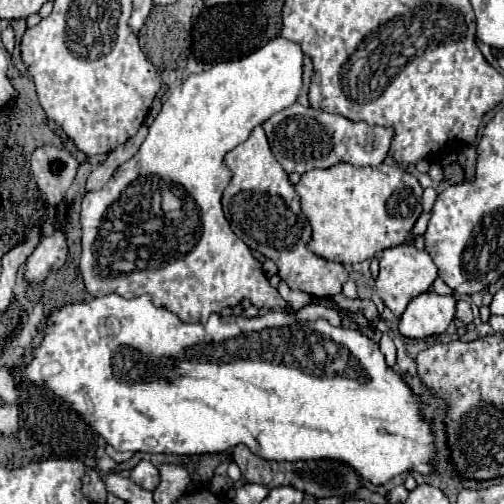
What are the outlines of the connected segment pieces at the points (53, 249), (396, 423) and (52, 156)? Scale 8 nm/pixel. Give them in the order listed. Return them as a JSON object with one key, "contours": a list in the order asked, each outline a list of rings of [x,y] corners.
{"contours":[[[[55,229],[51,235],[45,235],[35,251],[29,255],[25,265],[25,281],[39,283],[51,271],[57,271],[67,259],[67,235],[61,229]]],[[[103,295],[83,303],[63,305],[51,311],[41,343],[31,351],[29,365],[19,365],[11,369],[17,379],[17,389],[21,387],[49,387],[57,399],[65,401],[75,409],[91,429],[101,435],[117,451],[143,451],[143,453],[171,453],[171,455],[207,455],[207,453],[227,453],[235,445],[247,445],[257,457],[265,461],[313,461],[313,459],[333,459],[345,463],[357,471],[357,475],[369,481],[373,487],[385,485],[393,477],[417,471],[419,475],[435,475],[435,433],[431,421],[421,413],[421,397],[405,383],[405,379],[387,365],[379,345],[363,335],[359,329],[335,327],[327,319],[301,321],[291,311],[269,311],[261,317],[221,317],[217,313],[209,315],[207,323],[183,323],[177,315],[163,307],[155,307],[149,295],[137,299],[123,299],[119,295]]],[[[43,145],[31,157],[31,173],[47,207],[55,207],[75,179],[79,161],[65,149]]]]}

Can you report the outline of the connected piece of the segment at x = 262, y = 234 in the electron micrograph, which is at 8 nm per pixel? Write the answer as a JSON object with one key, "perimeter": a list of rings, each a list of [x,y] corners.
{"perimeter":[[[261,125],[253,129],[245,143],[227,153],[225,165],[231,169],[233,179],[223,193],[223,211],[231,223],[233,233],[253,247],[253,251],[259,251],[271,259],[279,269],[279,277],[291,289],[325,299],[339,295],[349,273],[341,263],[327,261],[307,247],[311,241],[311,225],[301,211],[301,201],[289,181],[289,175],[283,171],[277,159],[273,159],[267,135]]]}

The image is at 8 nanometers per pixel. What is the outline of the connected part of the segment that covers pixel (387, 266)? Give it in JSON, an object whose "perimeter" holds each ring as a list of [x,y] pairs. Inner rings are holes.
{"perimeter":[[[403,243],[403,245],[397,245],[397,247],[385,249],[381,253],[381,259],[379,259],[379,277],[377,277],[377,293],[383,299],[383,303],[395,315],[401,315],[405,311],[407,303],[413,297],[429,291],[429,287],[433,285],[435,279],[437,279],[437,267],[431,261],[429,253],[427,251],[419,251],[413,243]]]}

